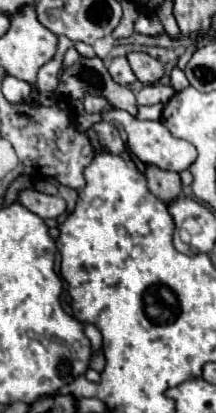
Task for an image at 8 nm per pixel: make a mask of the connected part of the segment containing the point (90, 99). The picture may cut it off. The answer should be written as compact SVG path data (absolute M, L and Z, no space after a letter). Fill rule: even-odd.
M84 95L82 97L82 105L88 113L102 113L106 109L106 99L102 99L100 95Z

